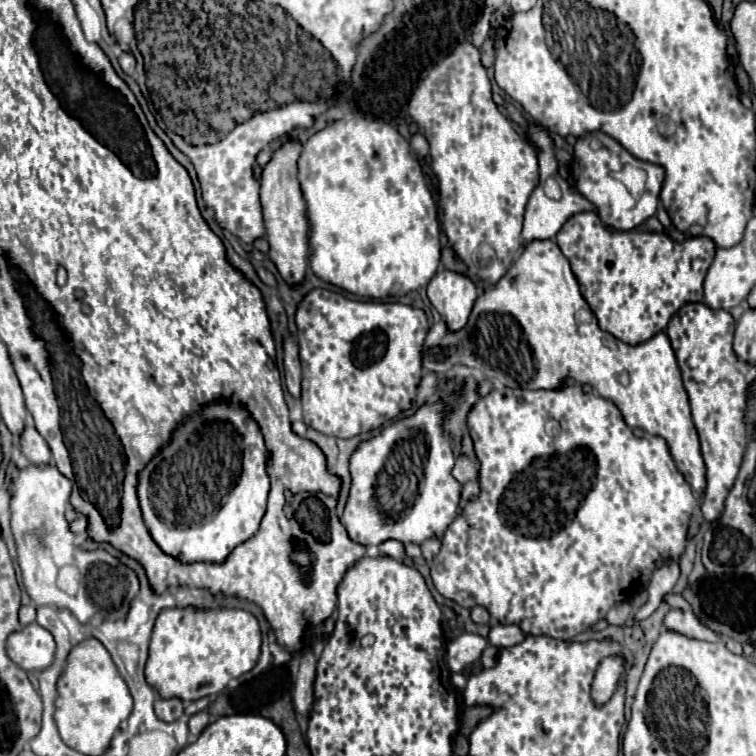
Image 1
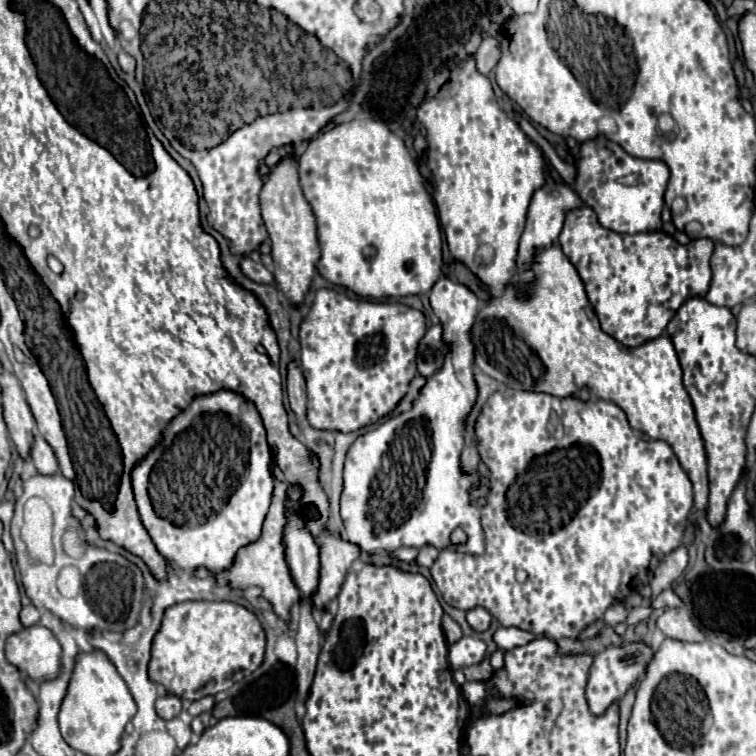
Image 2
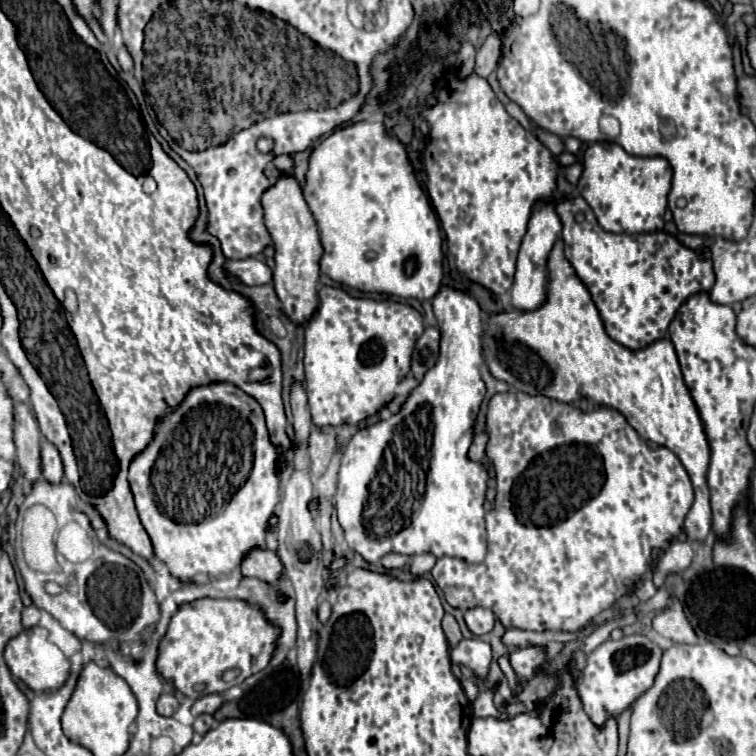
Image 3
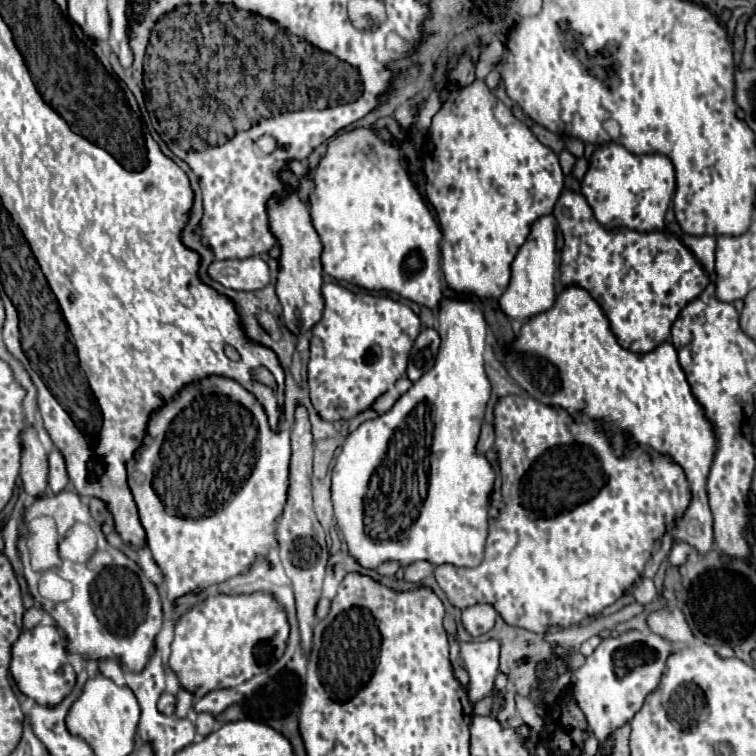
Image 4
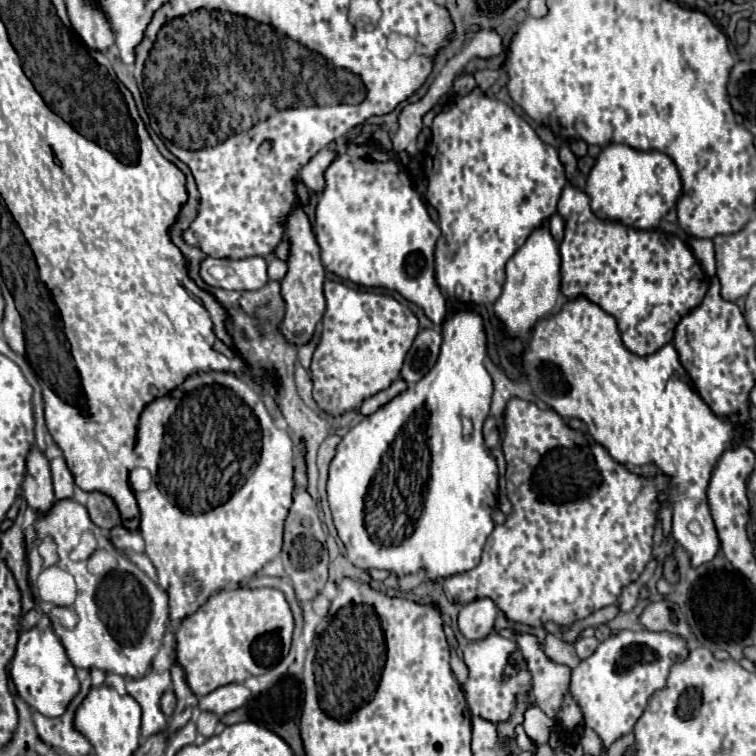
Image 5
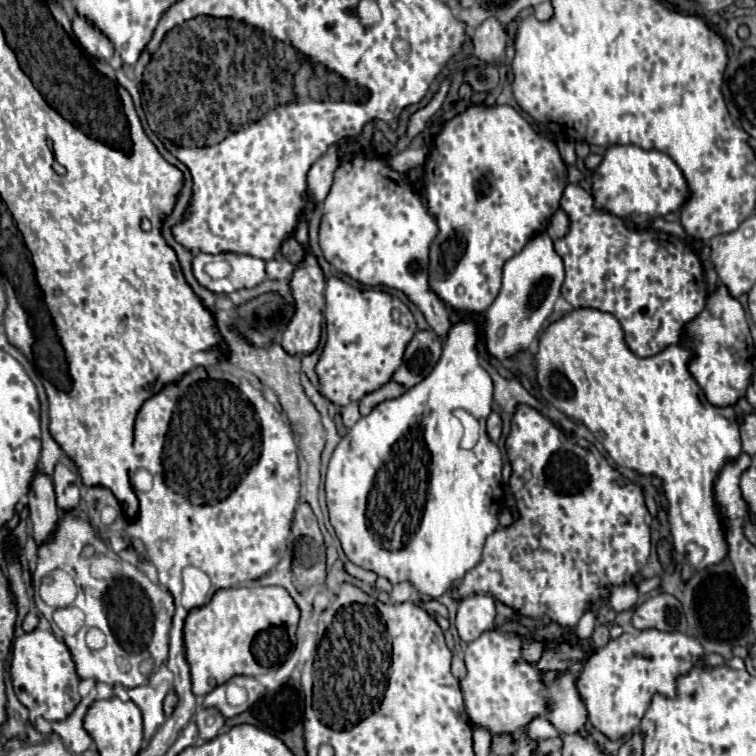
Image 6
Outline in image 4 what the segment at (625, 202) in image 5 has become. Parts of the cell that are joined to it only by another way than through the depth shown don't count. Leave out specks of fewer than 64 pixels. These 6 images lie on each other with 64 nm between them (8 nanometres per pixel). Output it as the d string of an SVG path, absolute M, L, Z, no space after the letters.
M618 142L602 144L590 158L590 168L582 180L582 194L586 196L596 220L606 228L632 228L638 232L654 232L664 228L664 216L676 192L676 172L664 154L632 154Z

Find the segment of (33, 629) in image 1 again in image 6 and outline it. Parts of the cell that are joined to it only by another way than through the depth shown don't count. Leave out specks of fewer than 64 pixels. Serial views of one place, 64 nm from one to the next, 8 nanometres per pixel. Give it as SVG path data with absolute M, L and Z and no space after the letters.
M34 630L28 634L20 634L14 640L10 676L18 700L28 710L46 704L48 710L44 712L44 718L48 720L66 720L80 702L80 696L76 694L80 678L76 676L76 664L72 660L72 654L68 646L58 640L50 630Z

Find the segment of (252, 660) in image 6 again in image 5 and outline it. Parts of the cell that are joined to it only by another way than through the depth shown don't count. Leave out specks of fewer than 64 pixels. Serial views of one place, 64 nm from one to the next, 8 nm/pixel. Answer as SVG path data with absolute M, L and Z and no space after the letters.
M236 588L236 590L220 590L208 598L194 614L186 616L176 632L176 660L186 672L186 680L190 690L202 698L208 692L230 684L244 682L252 676L266 674L272 666L276 666L292 646L292 630L294 630L294 614L286 596L276 588Z

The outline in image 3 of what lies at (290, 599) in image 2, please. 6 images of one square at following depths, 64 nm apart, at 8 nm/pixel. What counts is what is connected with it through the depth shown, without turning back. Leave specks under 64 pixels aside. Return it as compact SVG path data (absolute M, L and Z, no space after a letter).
M256 548L256 552L250 552L248 560L244 560L244 564L242 564L242 572L246 576L256 576L270 584L278 582L280 570L282 568L280 568L278 556L266 548Z

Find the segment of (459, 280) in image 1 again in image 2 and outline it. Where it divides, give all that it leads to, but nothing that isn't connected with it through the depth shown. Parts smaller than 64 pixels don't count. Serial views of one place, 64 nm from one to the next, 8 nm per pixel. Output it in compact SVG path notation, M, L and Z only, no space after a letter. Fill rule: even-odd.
M442 276L432 292L430 304L442 324L442 338L448 348L442 368L432 374L412 408L400 416L392 416L378 424L374 430L360 434L350 446L344 462L344 488L340 496L340 516L344 522L348 542L360 546L362 552L374 554L376 550L392 552L394 548L422 548L434 546L436 550L456 550L470 556L484 554L484 530L480 524L480 508L474 504L470 490L480 486L480 478L462 470L460 454L464 448L466 416L478 398L478 386L474 378L474 342L472 326L478 314L478 298L462 284ZM456 528L466 532L466 542L452 544L450 536Z

